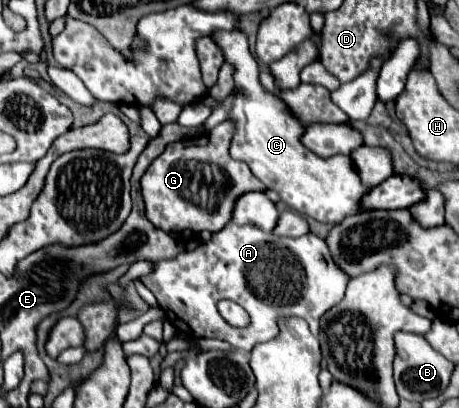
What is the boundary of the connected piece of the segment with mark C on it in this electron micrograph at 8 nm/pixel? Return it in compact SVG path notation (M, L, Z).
M233 30L219 32L213 36L213 40L223 48L225 60L235 66L235 86L241 88L229 116L229 120L237 126L231 142L231 156L247 162L251 172L299 214L311 216L325 224L337 224L343 222L343 218L363 212L361 198L369 194L371 188L361 182L349 156L339 154L325 160L301 144L301 134L305 128L287 110L285 102L261 86L259 68L249 52L247 36L241 30Z

